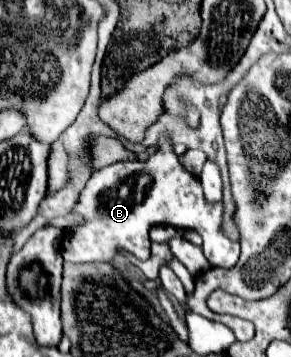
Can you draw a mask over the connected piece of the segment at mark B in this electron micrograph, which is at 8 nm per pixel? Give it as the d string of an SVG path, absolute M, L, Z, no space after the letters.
M165 133L159 137L155 153L145 161L119 161L99 169L83 189L75 211L85 217L85 225L69 229L65 235L63 259L69 263L111 261L119 249L147 259L149 229L155 225L197 231L203 237L203 253L211 267L231 269L241 253L239 241L231 241L223 233L223 203L205 201L201 181L181 167Z

